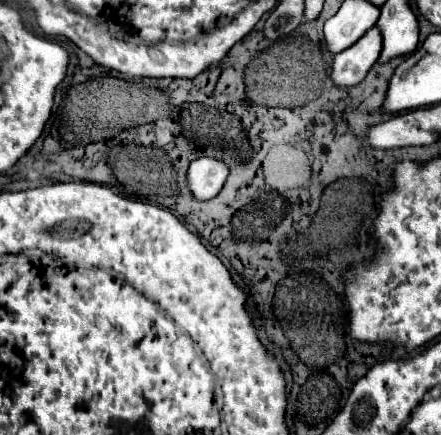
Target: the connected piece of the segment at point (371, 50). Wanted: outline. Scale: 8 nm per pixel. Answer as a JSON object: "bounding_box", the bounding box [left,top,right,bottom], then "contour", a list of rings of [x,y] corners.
{"bounding_box":[331,28,381,88],"contour":[[[371,28],[351,48],[339,52],[331,64],[331,82],[339,88],[361,84],[381,52],[381,36],[377,28]]]}

